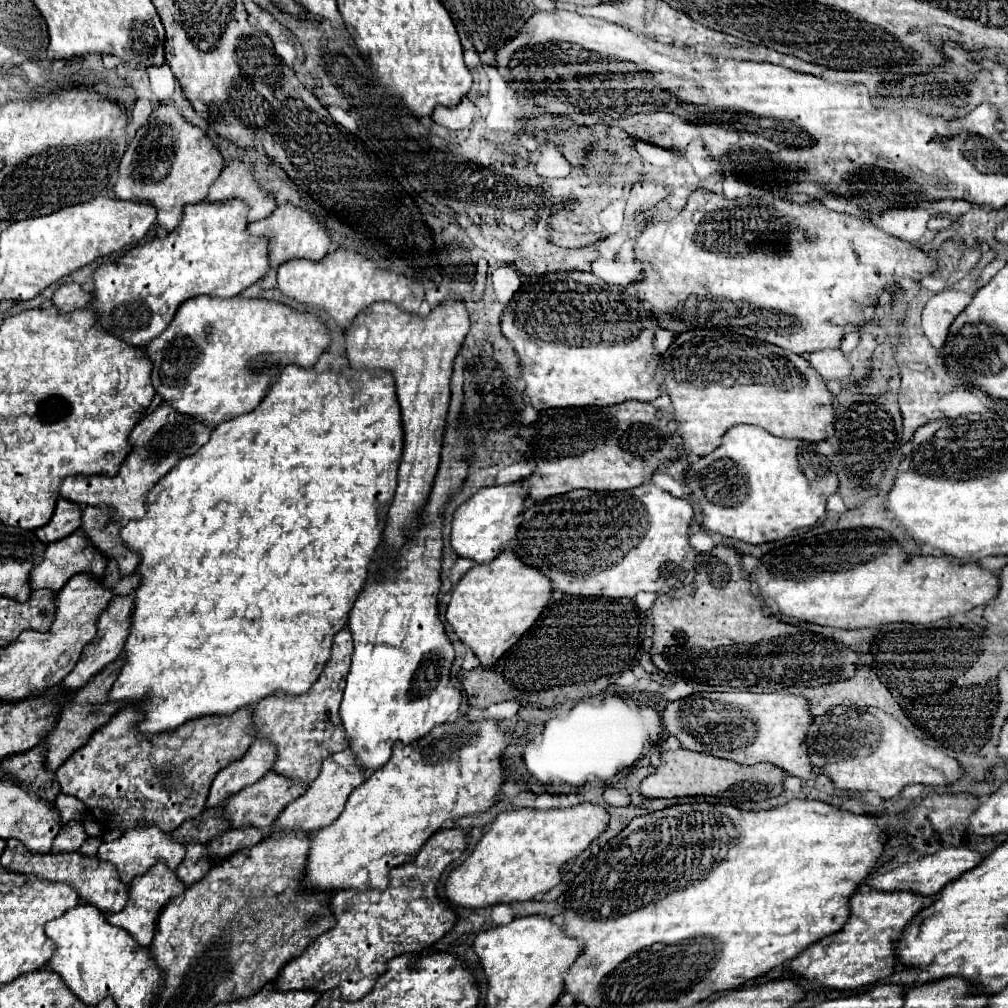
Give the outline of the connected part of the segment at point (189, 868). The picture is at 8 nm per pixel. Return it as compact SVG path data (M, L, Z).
M199 842L187 844L187 854L175 872L177 878L183 880L185 886L197 884L197 880L201 880L207 874L207 870L211 868L211 862L207 858L209 856L207 856L205 844L199 844Z

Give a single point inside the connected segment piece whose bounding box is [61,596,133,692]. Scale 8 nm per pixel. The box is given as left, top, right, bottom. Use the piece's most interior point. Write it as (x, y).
(113, 625)

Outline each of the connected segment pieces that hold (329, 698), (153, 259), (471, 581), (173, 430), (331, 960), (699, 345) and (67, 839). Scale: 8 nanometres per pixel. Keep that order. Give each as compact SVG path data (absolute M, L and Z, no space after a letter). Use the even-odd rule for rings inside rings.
M347 630L337 632L333 638L331 658L307 694L267 696L253 708L251 718L253 718L255 740L265 738L277 748L277 758L271 766L271 772L285 776L299 784L311 784L317 778L325 756L345 750L347 740L345 740L345 734L341 728L339 704L343 698L345 676L347 676L349 664L351 664L351 652L353 652L351 632L347 632ZM335 742L337 742L337 746L335 746Z
M225 200L225 202L199 202L199 204L191 204L189 208L185 208L185 214L183 214L183 218L181 218L181 224L173 230L173 232L169 232L165 238L157 238L157 240L153 240L153 242L147 242L147 244L143 244L143 246L137 246L137 248L133 248L131 252L127 252L125 254L125 258L121 258L119 262L115 262L115 264L103 264L103 266L99 266L95 272L93 272L93 284L95 284L95 288L91 290L91 302L89 302L89 306L97 312L97 326L99 328L103 328L105 332L109 332L109 334L113 334L115 338L121 338L125 344L129 344L129 346L137 346L137 348L145 348L155 336L159 336L161 332L165 332L165 328L169 326L169 322L173 320L173 316L175 316L175 312L177 312L177 308L185 302L185 300L189 300L189 298L195 298L195 296L201 296L201 294L207 294L207 296L215 296L215 298L233 298L233 296L239 296L245 288L249 288L249 286L253 286L259 278L263 278L265 276L265 272L269 270L269 260L267 260L267 242L263 240L263 238L253 238L253 236L249 236L249 232L247 232L247 206L245 204L241 204L241 200Z
M501 552L489 564L473 566L451 590L447 622L459 640L469 646L481 666L491 666L509 650L539 618L551 598L551 582L541 572L525 566L513 552Z
M159 406L155 412L145 416L131 432L131 452L119 466L115 478L105 476L69 476L61 482L59 496L69 502L85 506L107 506L111 508L111 520L121 524L123 520L139 520L145 516L145 494L185 456L195 454L207 440L213 428L207 428L191 416L173 412L169 406ZM177 414L177 418L175 418Z
M459 828L439 830L423 844L411 862L391 868L391 882L385 892L335 892L329 900L335 926L291 962L291 970L307 970L291 972L291 982L303 980L303 984L315 984L315 992L319 994L339 986L345 1000L359 1000L373 988L377 976L385 972L385 964L391 958L421 952L437 942L455 924L455 914L437 898L437 882L443 870L461 856L465 844L465 834Z
M727 330L679 334L669 350L675 352L665 364L661 384L671 398L685 454L713 452L721 436L735 424L761 426L781 438L825 440L825 428L833 422L833 398L821 376L801 356Z
M69 822L69 824L77 824L77 834L75 834L75 826L63 826L61 832L53 840L53 848L51 848L53 854L57 854L57 852L75 852L87 840L81 822Z

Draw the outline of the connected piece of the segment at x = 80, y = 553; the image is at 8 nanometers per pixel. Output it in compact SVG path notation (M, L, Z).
M77 530L73 532L71 536L63 538L63 540L57 540L57 542L51 542L45 550L45 556L41 560L41 564L37 564L31 574L29 574L29 588L35 590L39 588L39 576L43 578L41 580L41 588L47 588L51 592L59 592L69 578L73 578L75 574L91 574L91 576L101 576L103 570L105 570L105 564L107 560L87 542L87 538Z

